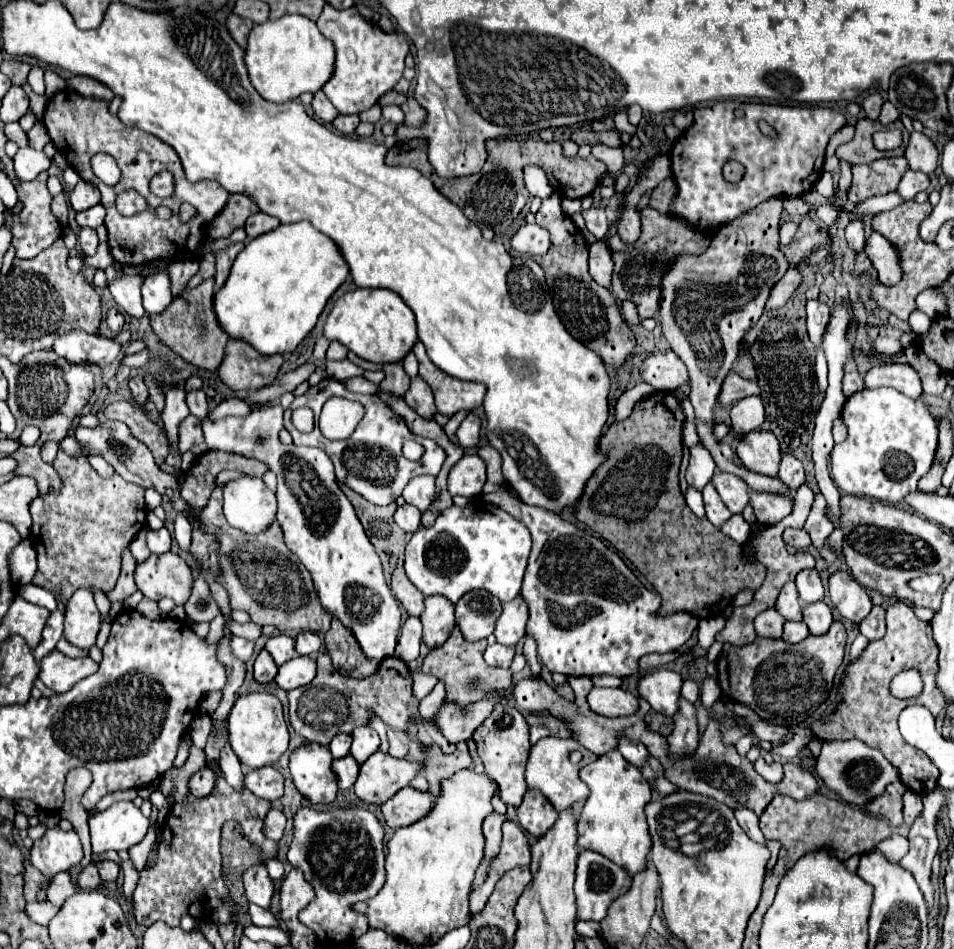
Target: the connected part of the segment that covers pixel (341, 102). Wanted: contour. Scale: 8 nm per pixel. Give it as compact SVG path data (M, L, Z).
M329 4L323 6L317 26L337 50L335 74L323 86L323 92L339 110L339 114L359 114L371 108L381 98L381 94L391 90L403 76L403 60L409 52L409 40L403 32L385 34L379 26L363 20L357 8L337 10Z

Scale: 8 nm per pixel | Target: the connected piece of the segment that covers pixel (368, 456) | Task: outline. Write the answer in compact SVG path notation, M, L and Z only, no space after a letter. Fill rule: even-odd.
M325 378L321 380L317 386L311 386L303 396L295 398L293 404L285 410L285 428L289 430L289 434L293 436L293 444L295 446L315 446L315 448L321 448L327 452L327 456L333 460L335 464L335 476L339 482L343 482L345 486L353 488L357 494L361 494L363 498L367 498L371 504L377 504L377 506L387 506L391 502L395 502L395 498L401 496L403 488L407 486L407 482L415 476L421 476L421 474L431 474L431 476L437 476L439 470L441 470L441 464L445 460L445 452L441 446L437 446L431 438L423 438L423 436L415 436L407 424L403 424L403 418L399 418L399 414L391 412L391 408L387 408L387 402L381 400L379 394L371 394L371 396L365 396L365 394L353 394L349 392L339 380L333 380L333 378ZM331 396L341 396L341 398L347 398L347 400L357 400L363 404L365 408L365 416L361 420L361 424L355 428L355 432L345 438L345 440L327 440L319 428L315 426L313 432L309 434L303 434L299 432L297 428L293 428L291 424L291 412L299 406L309 406L313 412L315 412L315 420L319 418L319 412L323 408L323 404L331 398ZM405 440L417 440L425 446L425 454L417 460L417 462L411 462L411 460L405 460L401 448L403 448L403 442Z

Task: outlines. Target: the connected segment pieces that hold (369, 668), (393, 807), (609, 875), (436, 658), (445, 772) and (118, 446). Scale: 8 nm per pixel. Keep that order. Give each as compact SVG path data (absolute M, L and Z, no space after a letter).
M333 618L331 630L325 634L325 648L329 658L333 660L335 670L343 676L367 678L379 668L377 660L363 656L355 636L337 618Z
M407 786L401 788L389 802L381 806L381 814L389 828L401 828L423 818L433 804L435 796L431 796L431 792L419 792Z
M581 850L579 852L579 862L577 862L577 880L575 880L575 894L577 894L577 908L579 908L579 920L595 920L601 922L607 916L607 908L611 902L619 896L625 894L631 888L631 876L625 868L619 868L615 862L607 860L603 854L593 852L593 850Z
M455 628L451 632L451 636L447 638L447 642L435 650L431 650L425 660L423 660L423 672L425 674L433 674L439 680L445 682L447 686L447 700L455 700L457 704L471 704L477 700L483 700L487 696L487 692L493 690L507 690L511 686L511 670L497 670L485 664L483 660L483 652L487 648L487 640L479 640L479 642L467 642L459 628Z
M459 742L457 750L453 754L443 754L437 744L427 744L421 748L421 752L425 754L423 772L425 772L425 778L429 782L429 790L433 794L439 792L439 780L453 776L455 772L459 772L463 768L473 766L465 742Z
M107 420L107 422L103 422L97 428L83 428L83 426L79 426L75 430L75 438L83 444L83 448L85 448L87 454L99 454L99 456L103 456L115 468L115 472L119 472L127 482L139 484L143 488L155 488L159 494L169 496L175 512L189 516L189 504L179 496L179 488L181 488L179 486L179 478L175 478L173 474L167 474L167 472L159 470L159 466L153 460L151 450L143 442L139 442L129 432L129 428L123 422Z

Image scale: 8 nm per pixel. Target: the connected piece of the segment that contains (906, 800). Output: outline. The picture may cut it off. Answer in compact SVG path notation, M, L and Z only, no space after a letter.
M911 790L905 792L903 796L903 810L905 810L905 824L913 824L915 818L919 816L919 812L923 812L923 802L919 794L913 794Z

